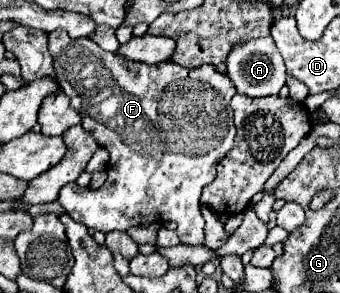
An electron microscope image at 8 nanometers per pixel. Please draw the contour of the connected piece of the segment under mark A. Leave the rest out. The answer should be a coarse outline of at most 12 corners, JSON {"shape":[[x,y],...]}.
{"shape":[[272,37],[236,45],[228,77],[240,95],[278,95],[286,85]]}

